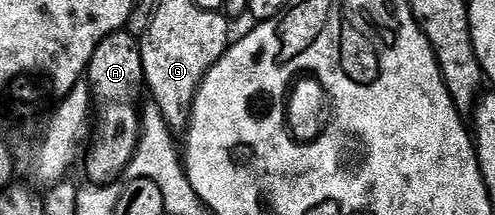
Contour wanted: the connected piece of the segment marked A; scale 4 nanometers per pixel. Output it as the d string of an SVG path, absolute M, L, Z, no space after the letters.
M129 32L108 36L96 48L88 71L88 94L92 99L92 114L98 117L98 127L93 127L90 155L86 158L87 183L109 187L118 177L122 178L129 162L137 152L141 132L140 99L144 94L144 64L139 39Z

